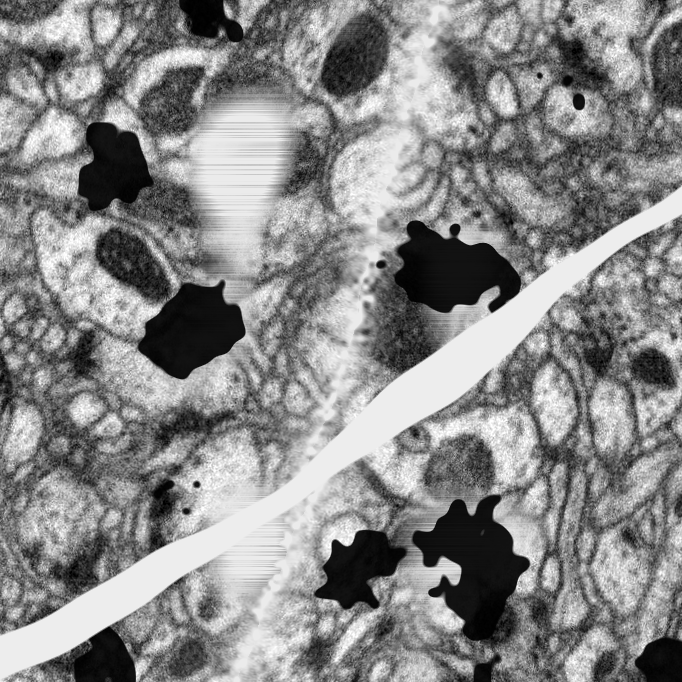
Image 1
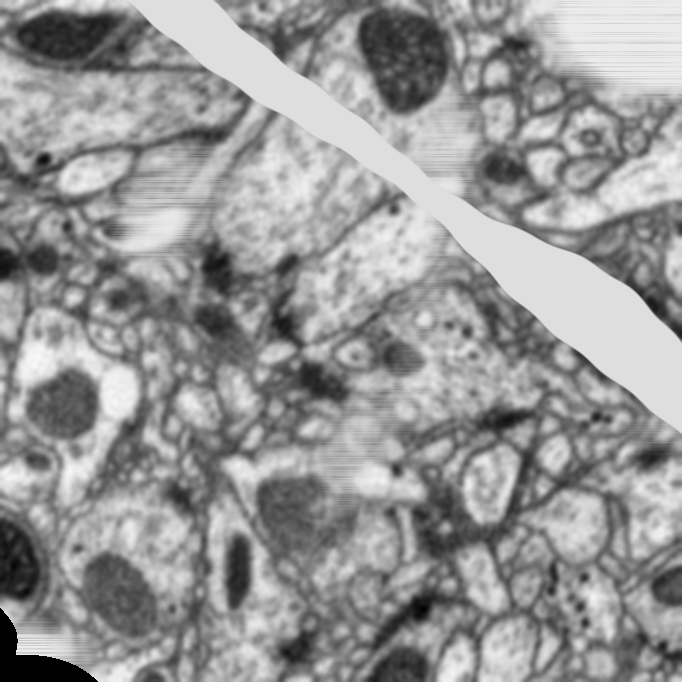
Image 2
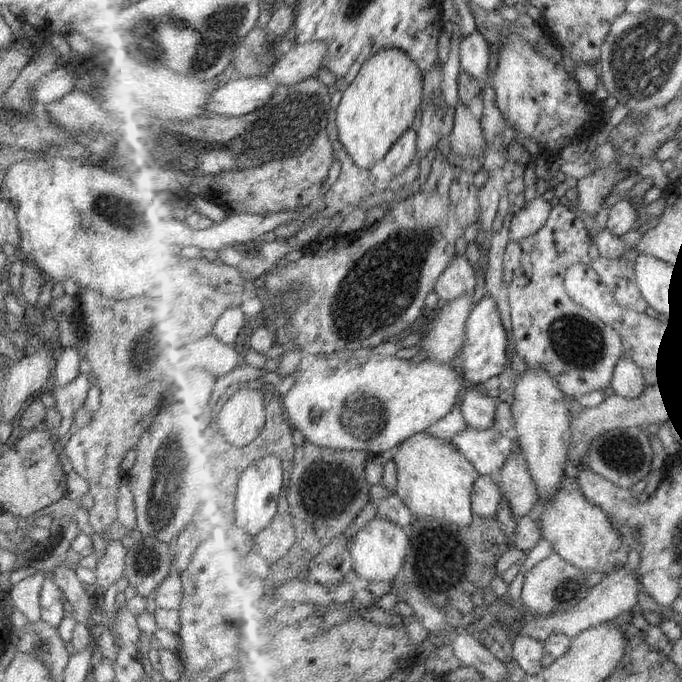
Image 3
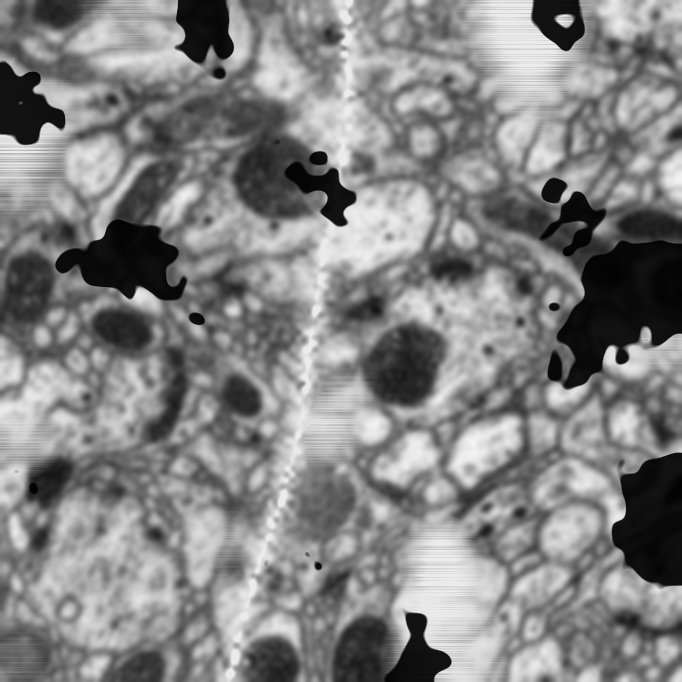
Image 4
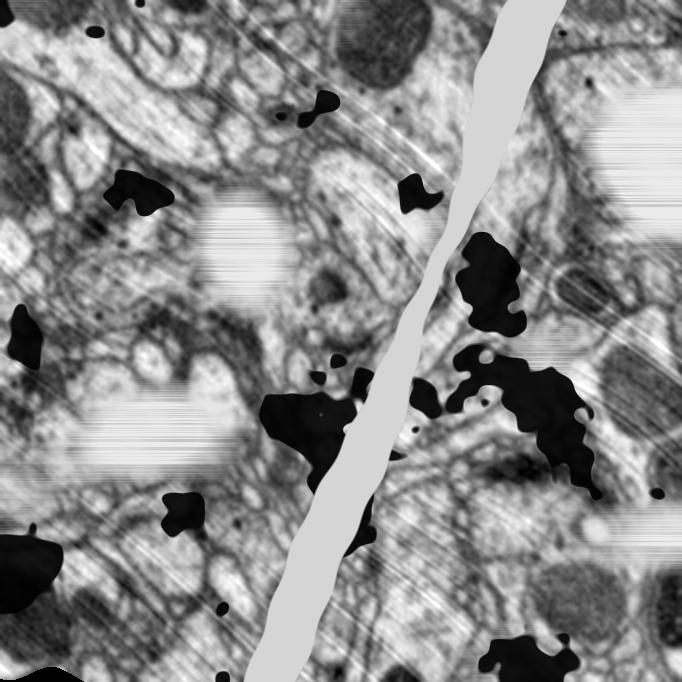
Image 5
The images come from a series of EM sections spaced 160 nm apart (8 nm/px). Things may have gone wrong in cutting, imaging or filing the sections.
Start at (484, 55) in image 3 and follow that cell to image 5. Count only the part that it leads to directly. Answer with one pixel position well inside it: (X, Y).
(168, 74)

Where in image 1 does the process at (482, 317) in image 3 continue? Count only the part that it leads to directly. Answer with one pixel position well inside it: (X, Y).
(553, 399)

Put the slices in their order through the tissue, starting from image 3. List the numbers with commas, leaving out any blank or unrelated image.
3, 1, 4, 2, 5

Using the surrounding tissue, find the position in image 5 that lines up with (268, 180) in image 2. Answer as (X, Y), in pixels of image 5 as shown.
(513, 152)

